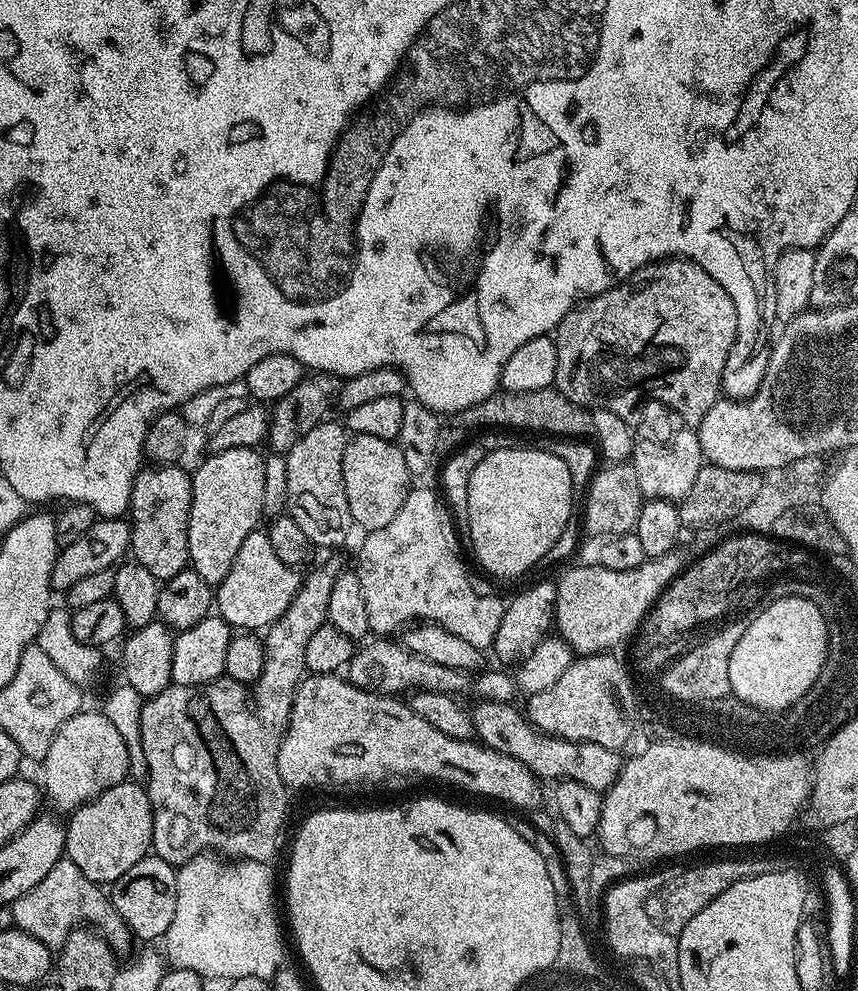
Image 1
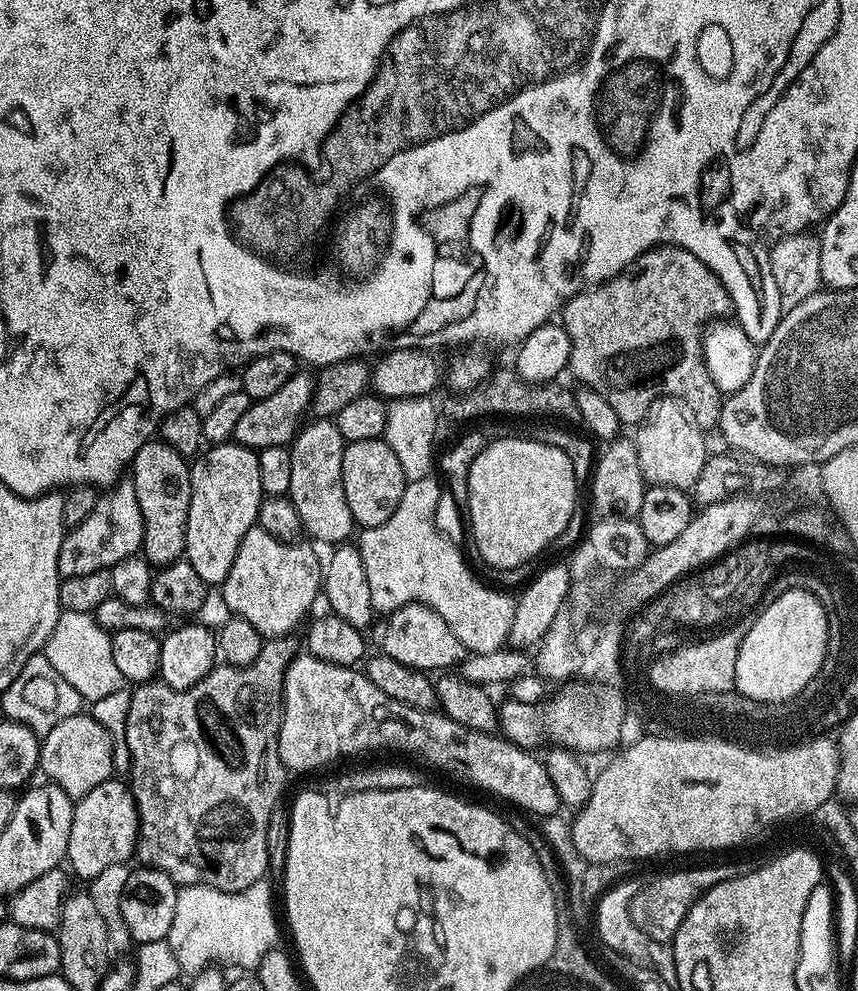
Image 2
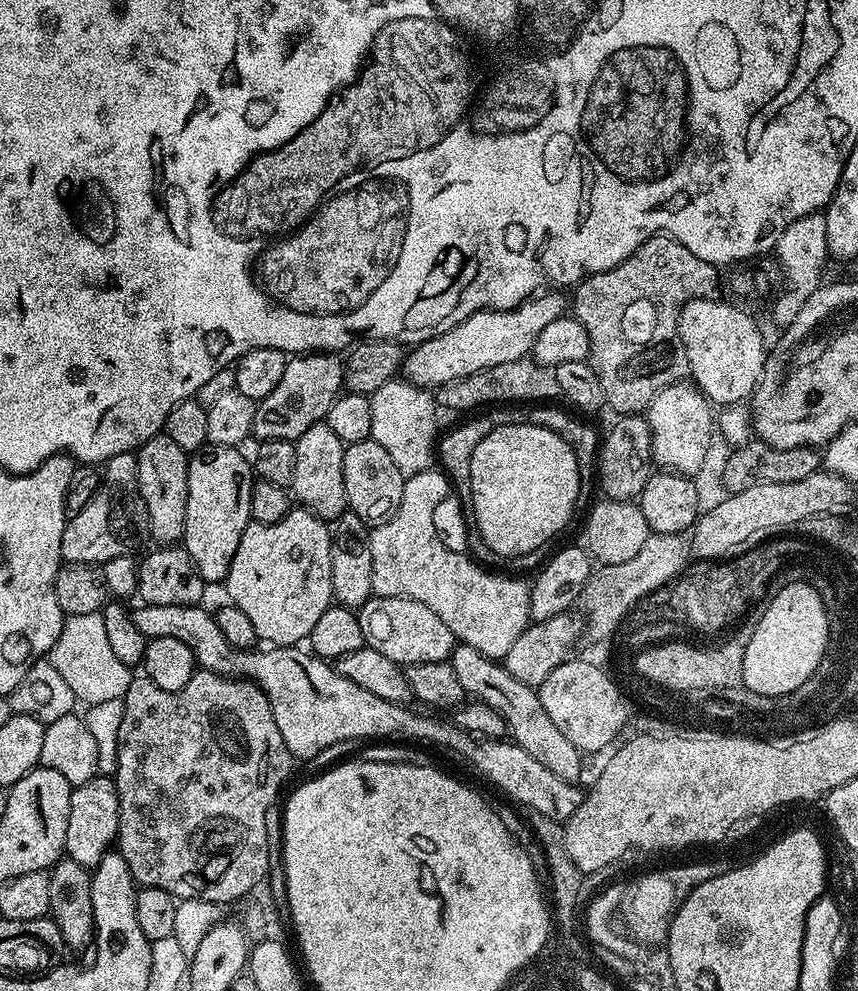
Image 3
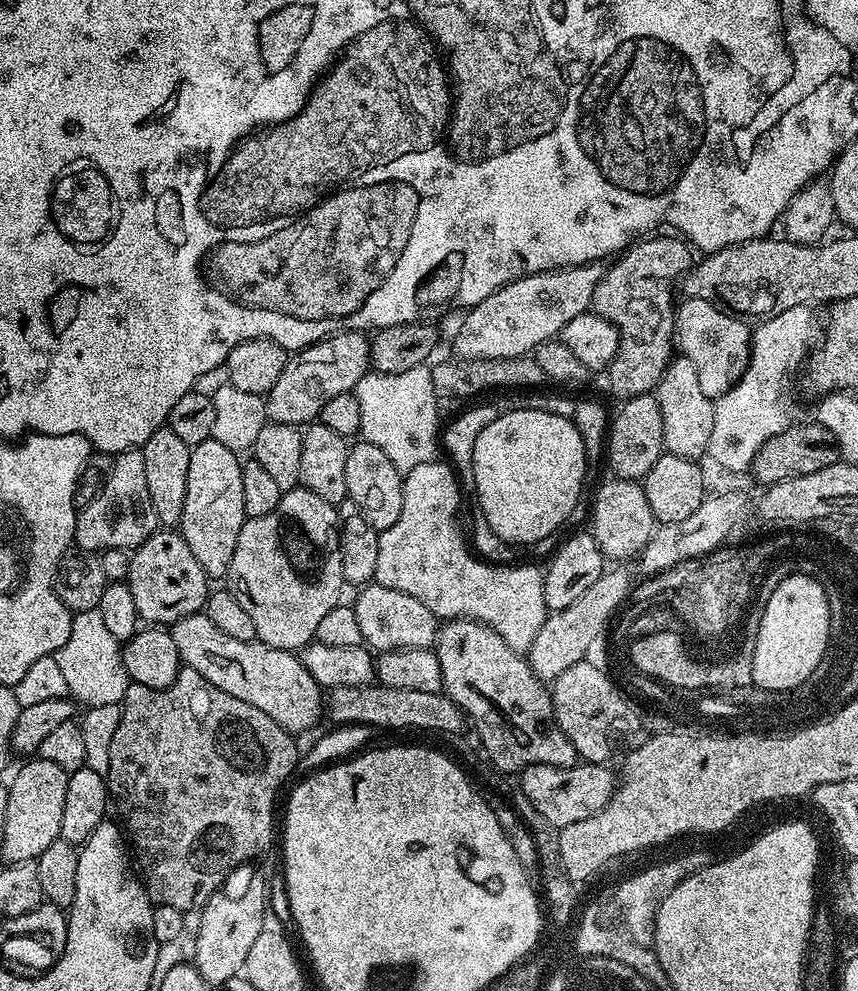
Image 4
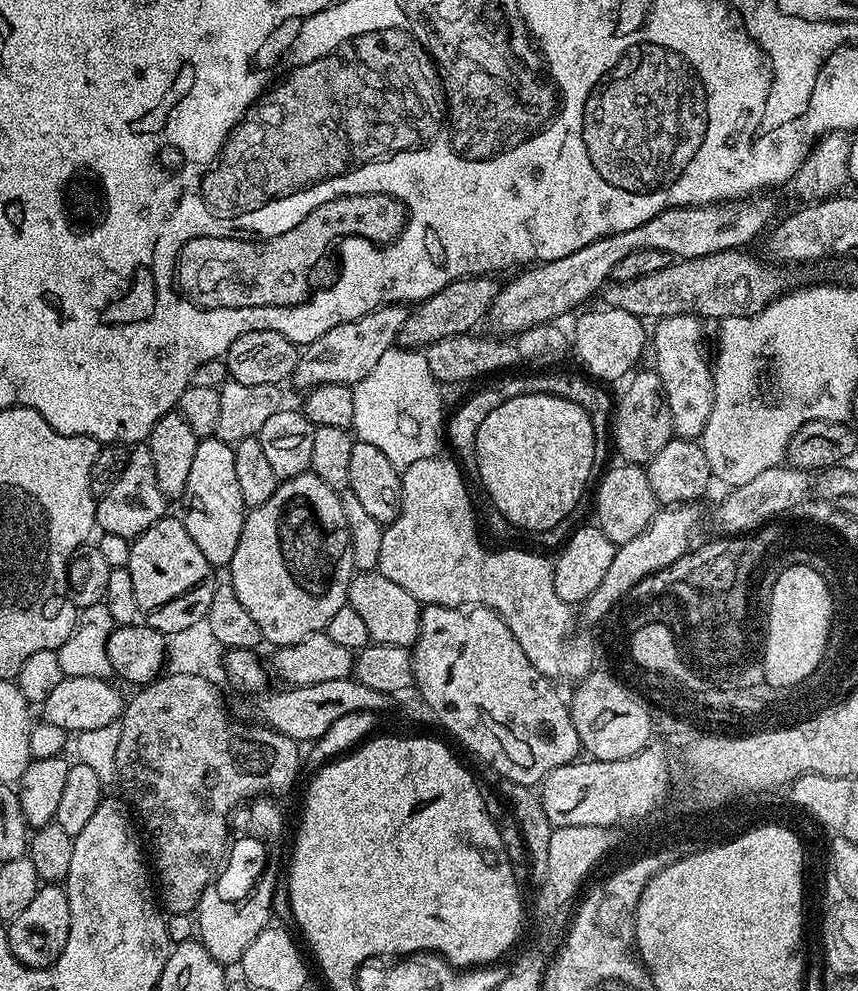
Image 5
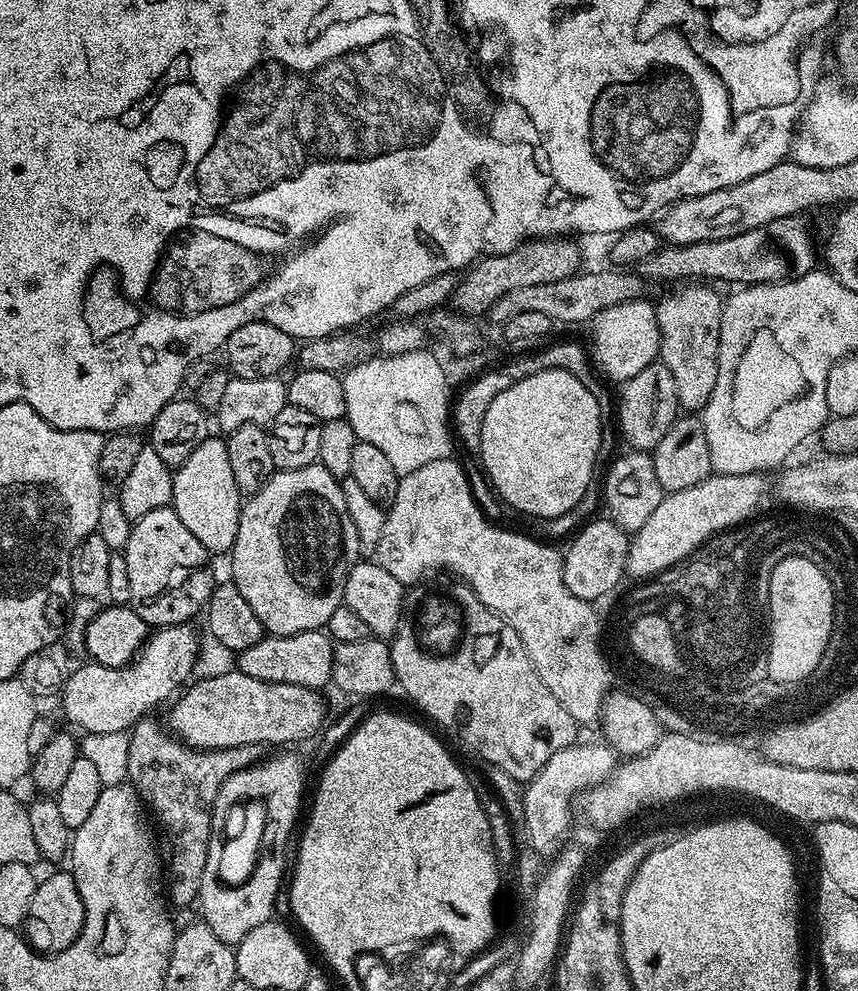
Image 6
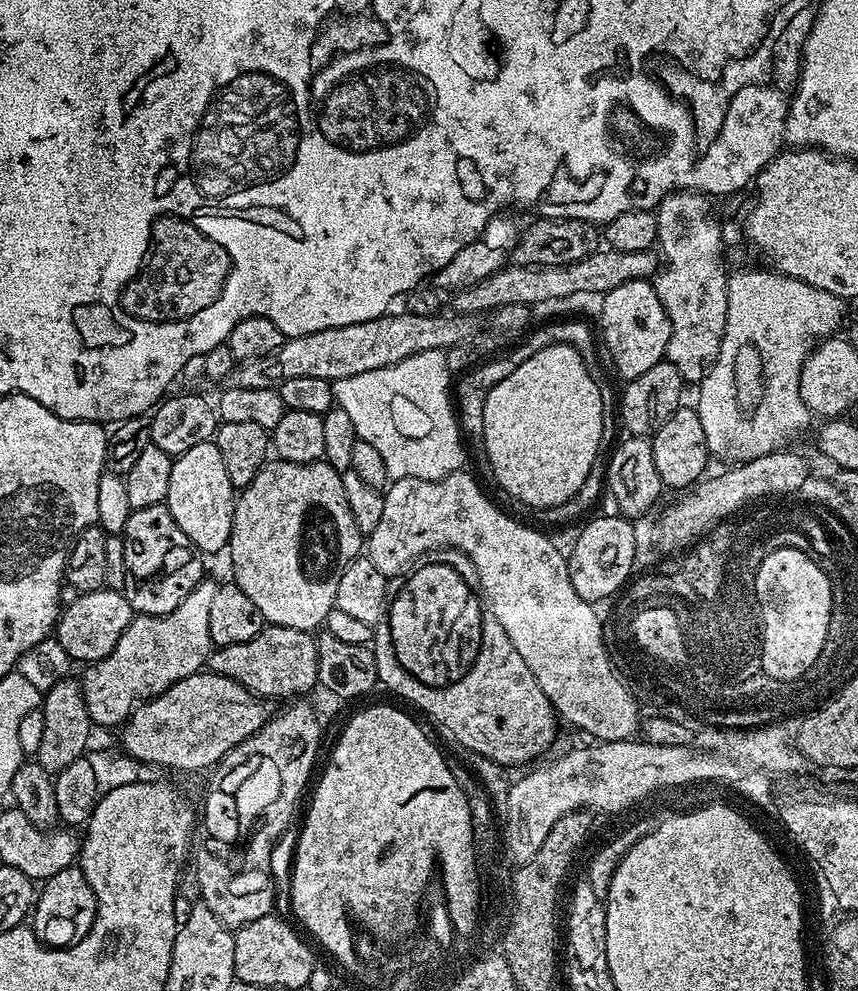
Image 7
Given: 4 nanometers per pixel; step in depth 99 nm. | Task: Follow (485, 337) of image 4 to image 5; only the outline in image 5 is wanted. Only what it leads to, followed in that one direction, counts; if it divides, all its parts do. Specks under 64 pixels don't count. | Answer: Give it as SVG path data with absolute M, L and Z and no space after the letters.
M756 194L735 202L693 204L691 208L662 210L662 214L650 218L650 222L642 222L642 226L634 226L634 230L603 236L590 242L590 246L582 246L582 250L574 254L566 254L566 258L545 260L539 266L529 267L521 271L524 272L521 276L514 277L509 284L501 287L492 303L490 320L504 334L519 334L535 324L559 321L559 316L572 311L575 313L584 306L579 304L586 303L594 292L599 293L613 279L622 258L642 250L662 250L670 258L689 260L702 258L706 254L728 252L731 248L743 249L764 227L769 227L768 219L776 204L764 196L767 195Z

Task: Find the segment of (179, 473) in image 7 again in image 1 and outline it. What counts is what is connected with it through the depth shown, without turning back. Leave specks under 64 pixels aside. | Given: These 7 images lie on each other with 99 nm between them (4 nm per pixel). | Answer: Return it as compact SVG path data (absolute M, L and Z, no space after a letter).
M235 448L222 450L205 455L205 460L197 466L196 472L191 473L192 478L192 505L190 506L190 554L188 562L190 567L199 576L206 578L210 585L218 585L226 574L230 574L230 566L234 566L234 558L238 549L250 533L257 531L259 520L262 520L262 486L265 485L264 456L254 448Z

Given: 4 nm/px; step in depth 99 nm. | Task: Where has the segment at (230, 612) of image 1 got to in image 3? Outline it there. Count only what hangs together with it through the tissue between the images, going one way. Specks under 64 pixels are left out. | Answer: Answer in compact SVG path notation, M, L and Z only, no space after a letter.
M294 506L286 518L273 524L253 522L246 526L238 551L234 553L234 562L230 562L227 599L250 618L257 641L281 648L307 641L318 618L334 604L330 582L331 549L329 525L303 506Z

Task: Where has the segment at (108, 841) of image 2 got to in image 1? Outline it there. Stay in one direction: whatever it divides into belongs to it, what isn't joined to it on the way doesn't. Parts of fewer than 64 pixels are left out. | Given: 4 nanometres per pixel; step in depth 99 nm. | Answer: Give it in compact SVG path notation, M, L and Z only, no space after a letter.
M129 778L118 782L118 786L110 786L98 798L86 802L75 809L66 820L64 829L64 856L90 882L101 886L110 886L134 862L143 860L152 852L152 835L154 834L154 818L148 797L147 787L135 779Z

